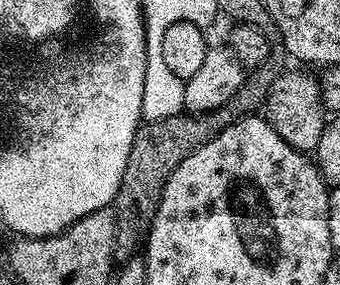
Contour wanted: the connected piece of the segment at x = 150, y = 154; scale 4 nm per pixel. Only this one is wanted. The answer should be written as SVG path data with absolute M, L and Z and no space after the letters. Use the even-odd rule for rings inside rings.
M269 60L255 67L245 77L242 88L226 104L214 108L210 112L194 114L181 112L169 118L153 118L145 121L134 136L134 144L130 148L130 156L126 160L126 172L122 172L122 184L116 193L114 209L116 211L116 245L119 253L124 256L132 256L137 253L136 241L141 241L142 232L151 227L156 209L160 203L162 192L166 188L166 180L202 144L214 140L230 124L234 124L240 118L246 118L263 111L264 103L268 100L268 93L274 84L278 67L275 61ZM141 230L141 234L140 234Z

